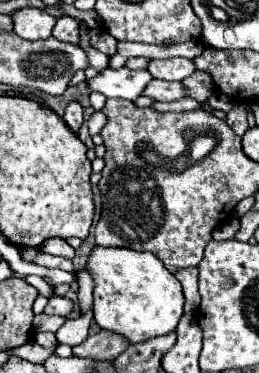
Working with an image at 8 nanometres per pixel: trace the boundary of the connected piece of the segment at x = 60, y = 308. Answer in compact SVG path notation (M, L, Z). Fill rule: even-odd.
M54 295L54 297L50 297L50 299L48 299L48 305L46 305L44 313L46 313L46 315L60 315L60 317L68 317L68 315L72 313L72 309L74 309L74 303L72 303L70 299Z

